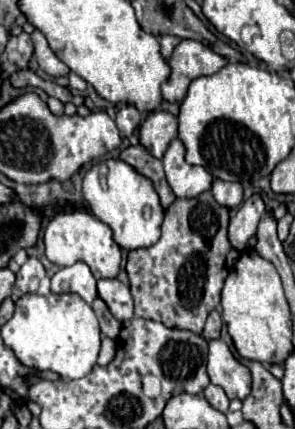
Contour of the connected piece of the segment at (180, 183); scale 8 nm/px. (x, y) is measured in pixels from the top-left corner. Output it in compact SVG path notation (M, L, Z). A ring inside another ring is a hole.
M174 138L162 158L166 180L178 198L196 198L212 188L212 176L202 166L190 166L186 160L186 148L180 138Z

